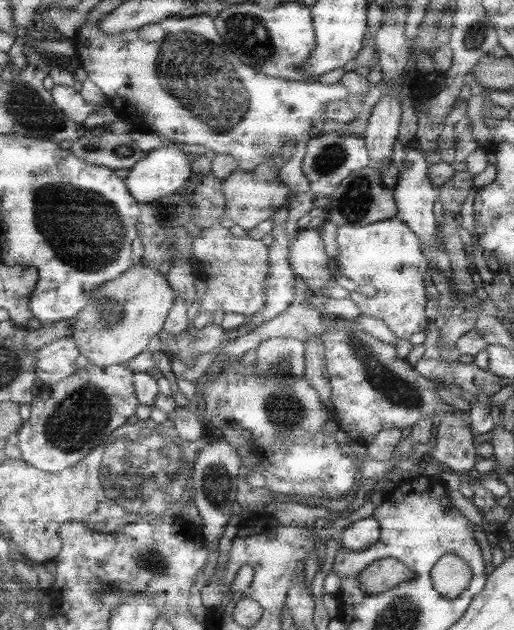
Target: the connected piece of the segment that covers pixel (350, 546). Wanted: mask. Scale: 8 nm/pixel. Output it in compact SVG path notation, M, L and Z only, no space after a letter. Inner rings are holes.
M369 517L350 524L350 526L339 531L334 538L337 541L340 538L340 542L342 542L340 551L359 551L376 544L380 535L378 522L374 518Z

